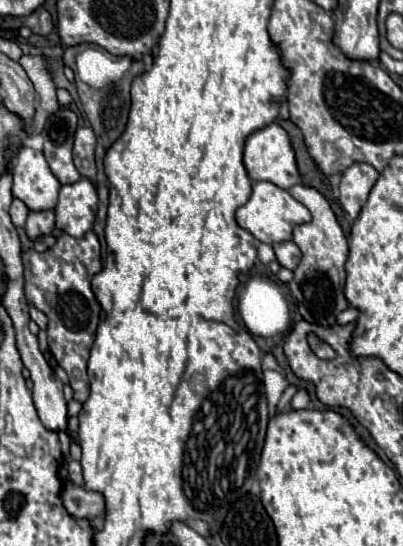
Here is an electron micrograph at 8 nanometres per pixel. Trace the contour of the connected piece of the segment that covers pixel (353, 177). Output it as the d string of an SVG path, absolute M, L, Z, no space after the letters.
M352 164L344 174L340 182L340 206L344 212L356 220L362 206L368 200L368 194L380 174L368 166L368 164Z

